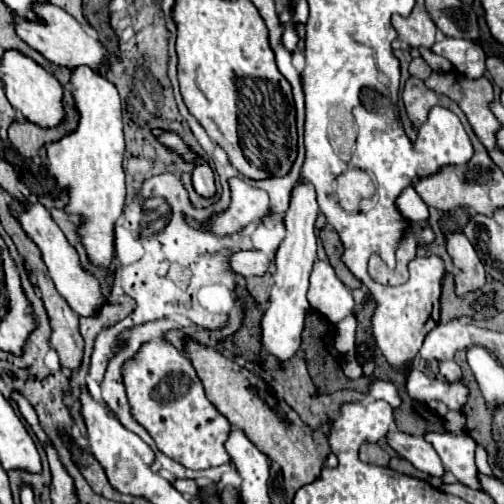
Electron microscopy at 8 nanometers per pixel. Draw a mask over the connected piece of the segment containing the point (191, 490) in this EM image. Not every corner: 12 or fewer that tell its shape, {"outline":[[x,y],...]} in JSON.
{"outline":[[178,479],[174,487],[184,495],[196,495],[194,479]]}

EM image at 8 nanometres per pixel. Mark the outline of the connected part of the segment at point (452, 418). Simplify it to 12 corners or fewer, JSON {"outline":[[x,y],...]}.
{"outline":[[462,411],[446,413],[446,429],[454,435],[464,431]]}

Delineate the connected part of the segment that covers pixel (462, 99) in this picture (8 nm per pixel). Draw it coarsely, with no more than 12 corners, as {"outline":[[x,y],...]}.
{"outline":[[458,71],[432,73],[426,85],[448,95],[474,133],[496,149],[502,123],[490,111],[486,77],[464,79]]}

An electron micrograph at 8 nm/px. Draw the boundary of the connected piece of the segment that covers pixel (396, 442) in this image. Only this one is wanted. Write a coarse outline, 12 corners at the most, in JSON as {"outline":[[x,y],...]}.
{"outline":[[390,431],[388,443],[416,469],[444,477],[446,469],[424,437]]}

